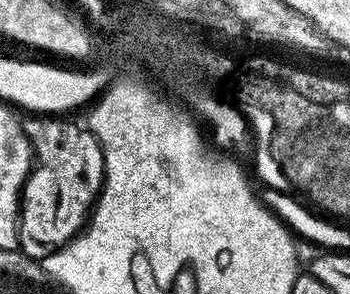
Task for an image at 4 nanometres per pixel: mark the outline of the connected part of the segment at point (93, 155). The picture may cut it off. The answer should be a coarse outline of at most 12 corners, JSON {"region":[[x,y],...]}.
{"region":[[28,117],[34,166],[20,233],[71,243],[104,185],[100,142],[68,117]]}

